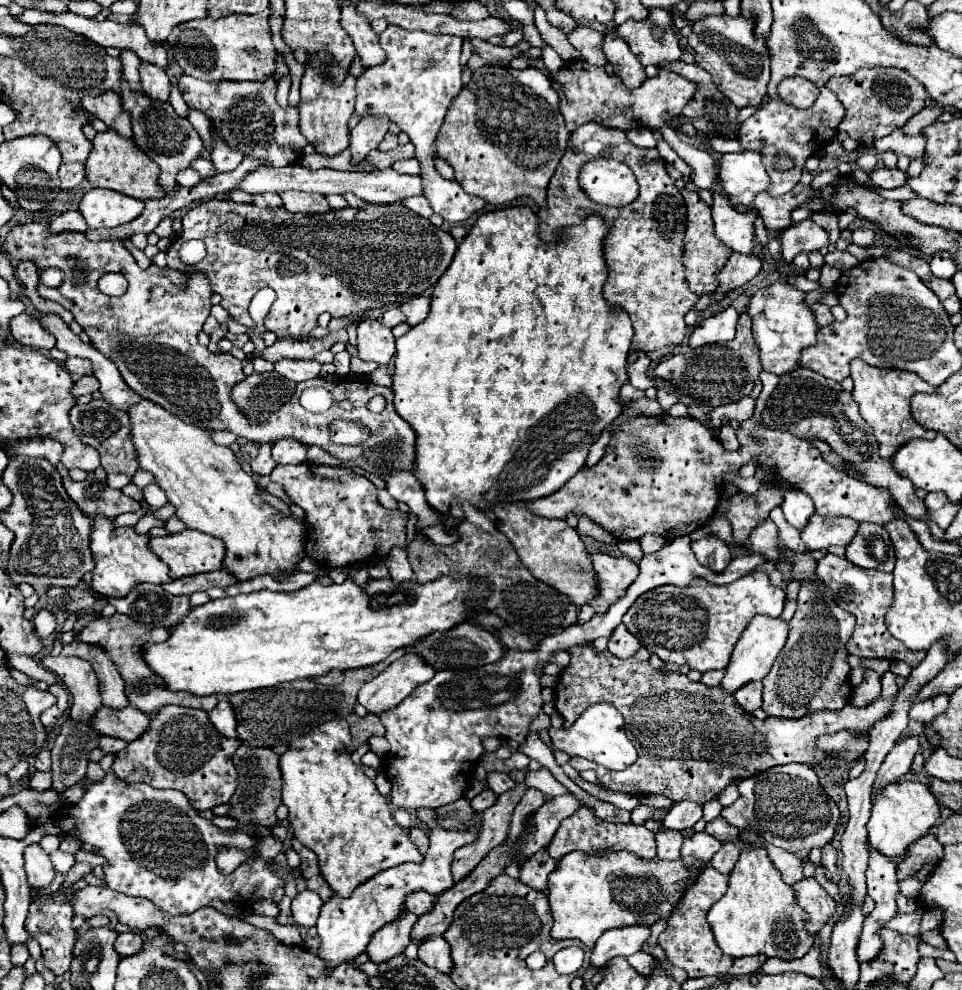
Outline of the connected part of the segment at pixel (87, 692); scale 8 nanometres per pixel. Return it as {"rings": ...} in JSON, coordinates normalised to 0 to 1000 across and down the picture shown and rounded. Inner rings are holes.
{"rings":[[[48,661],[42,665],[42,671],[56,679],[75,701],[73,725],[91,729],[98,719],[106,713],[106,703],[102,699],[102,685],[94,669],[79,663],[54,663]]]}

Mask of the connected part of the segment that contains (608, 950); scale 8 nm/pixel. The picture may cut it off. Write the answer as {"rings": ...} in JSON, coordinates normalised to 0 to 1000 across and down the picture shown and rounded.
{"rings":[[[649,935],[649,937],[634,937],[626,943],[615,960],[613,972],[622,978],[630,976],[632,970],[638,966],[655,966],[667,958],[667,954],[676,947],[678,939],[672,935]]]}

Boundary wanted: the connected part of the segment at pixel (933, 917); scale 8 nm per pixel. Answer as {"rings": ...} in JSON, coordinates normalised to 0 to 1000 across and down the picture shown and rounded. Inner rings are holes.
{"rings":[[[963,919],[963,923],[958,925],[956,941],[963,943],[963,941],[967,941],[971,937],[977,937],[977,933],[979,933],[979,923],[975,923],[975,919]]]}

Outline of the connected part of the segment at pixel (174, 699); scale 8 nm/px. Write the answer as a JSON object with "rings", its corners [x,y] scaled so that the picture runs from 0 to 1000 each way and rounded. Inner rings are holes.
{"rings":[[[119,620],[114,624],[102,624],[98,628],[94,628],[83,640],[81,640],[81,646],[83,648],[91,648],[91,651],[102,651],[106,655],[112,657],[114,665],[119,667],[123,679],[127,679],[127,685],[131,689],[131,703],[135,707],[137,713],[141,713],[143,717],[156,721],[160,717],[164,717],[164,713],[170,713],[170,711],[185,711],[185,713],[202,713],[202,715],[210,715],[210,717],[220,717],[225,711],[227,711],[227,705],[225,703],[214,703],[214,705],[206,705],[206,703],[200,703],[200,701],[189,701],[189,699],[177,699],[173,697],[168,685],[164,685],[154,673],[146,673],[148,667],[146,667],[146,655],[148,651],[152,648],[170,648],[173,644],[177,642],[177,638],[173,634],[156,634],[154,632],[154,644],[152,644],[152,630],[148,628],[141,628],[137,626],[135,622],[131,620]]]}

